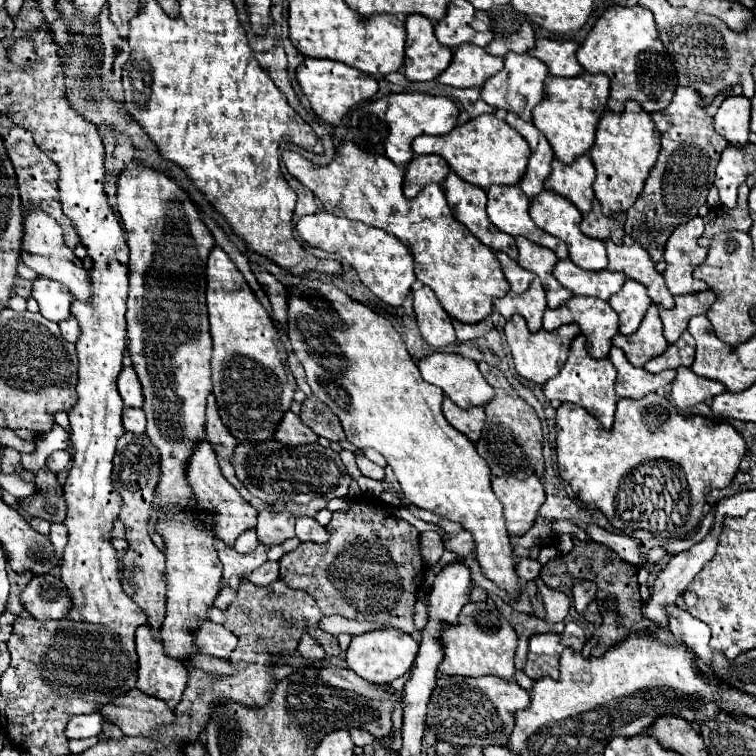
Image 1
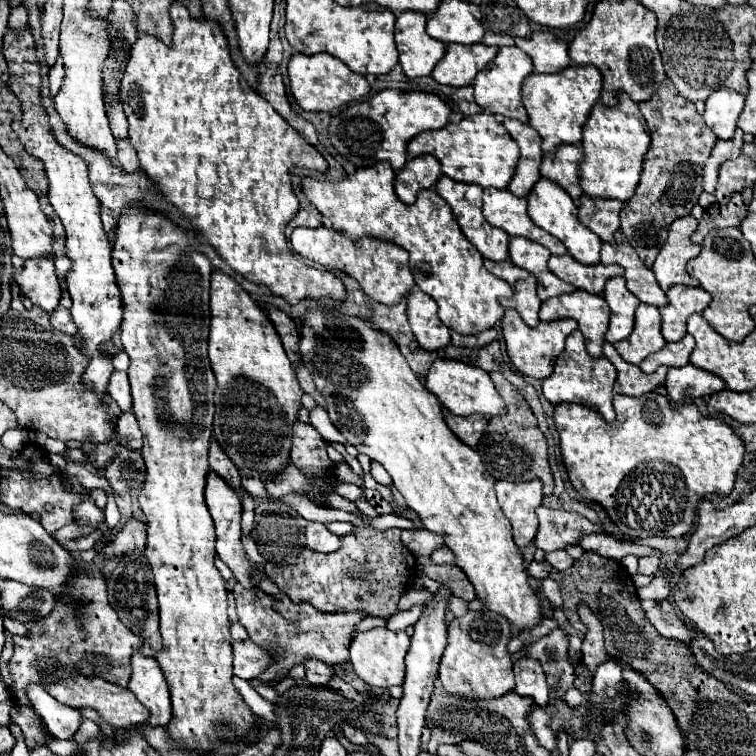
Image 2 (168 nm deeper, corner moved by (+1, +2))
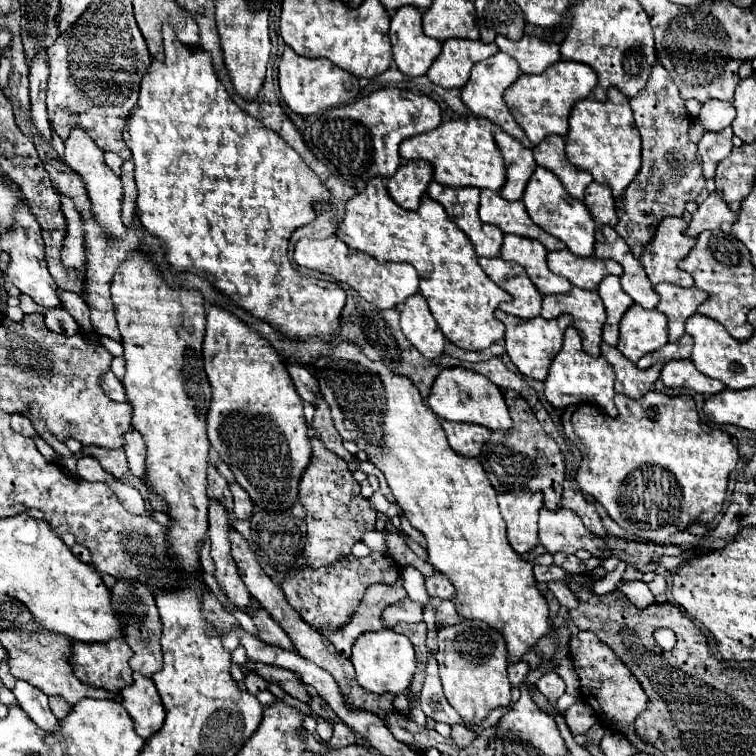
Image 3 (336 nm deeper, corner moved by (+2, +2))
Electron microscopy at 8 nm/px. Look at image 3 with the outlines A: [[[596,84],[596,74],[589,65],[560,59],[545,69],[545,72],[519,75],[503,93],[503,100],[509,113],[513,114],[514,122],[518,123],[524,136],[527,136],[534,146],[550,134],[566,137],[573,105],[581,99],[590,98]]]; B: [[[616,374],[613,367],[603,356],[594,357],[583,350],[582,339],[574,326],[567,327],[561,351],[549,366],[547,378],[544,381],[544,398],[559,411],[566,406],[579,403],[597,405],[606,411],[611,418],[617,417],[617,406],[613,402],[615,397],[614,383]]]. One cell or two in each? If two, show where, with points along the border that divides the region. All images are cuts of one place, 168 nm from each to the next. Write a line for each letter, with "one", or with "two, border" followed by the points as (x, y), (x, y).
A: one
B: one

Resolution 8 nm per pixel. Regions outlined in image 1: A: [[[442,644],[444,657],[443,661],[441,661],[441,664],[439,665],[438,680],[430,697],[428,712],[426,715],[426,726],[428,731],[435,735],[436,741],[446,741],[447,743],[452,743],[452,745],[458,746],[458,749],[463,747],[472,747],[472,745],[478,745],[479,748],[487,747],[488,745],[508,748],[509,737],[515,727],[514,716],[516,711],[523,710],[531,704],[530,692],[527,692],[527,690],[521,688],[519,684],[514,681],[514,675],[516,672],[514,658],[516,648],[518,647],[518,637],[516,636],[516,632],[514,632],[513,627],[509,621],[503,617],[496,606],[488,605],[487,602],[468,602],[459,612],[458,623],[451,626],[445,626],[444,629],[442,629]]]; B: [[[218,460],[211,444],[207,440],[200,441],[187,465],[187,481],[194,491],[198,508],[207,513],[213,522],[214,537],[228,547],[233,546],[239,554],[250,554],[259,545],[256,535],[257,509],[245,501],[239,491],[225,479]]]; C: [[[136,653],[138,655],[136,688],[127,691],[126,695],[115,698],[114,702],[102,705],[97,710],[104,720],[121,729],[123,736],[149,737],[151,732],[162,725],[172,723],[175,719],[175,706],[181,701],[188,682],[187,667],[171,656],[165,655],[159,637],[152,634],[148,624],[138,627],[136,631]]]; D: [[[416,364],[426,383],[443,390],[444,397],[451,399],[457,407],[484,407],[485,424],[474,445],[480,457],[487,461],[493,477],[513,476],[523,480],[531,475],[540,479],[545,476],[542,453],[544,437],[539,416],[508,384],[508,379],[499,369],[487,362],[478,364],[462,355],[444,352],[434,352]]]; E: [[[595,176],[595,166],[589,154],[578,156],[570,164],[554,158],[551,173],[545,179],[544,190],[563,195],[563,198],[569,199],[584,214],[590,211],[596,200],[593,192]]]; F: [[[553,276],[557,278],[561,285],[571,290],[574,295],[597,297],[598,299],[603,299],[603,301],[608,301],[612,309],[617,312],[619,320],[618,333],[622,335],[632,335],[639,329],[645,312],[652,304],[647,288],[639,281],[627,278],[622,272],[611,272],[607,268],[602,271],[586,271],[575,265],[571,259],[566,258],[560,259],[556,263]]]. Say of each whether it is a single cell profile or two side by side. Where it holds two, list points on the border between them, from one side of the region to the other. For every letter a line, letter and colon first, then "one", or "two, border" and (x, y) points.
A: two, border (439, 675), (476, 677), (493, 674), (504, 680), (513, 680)
B: two, border (255, 528), (247, 528), (234, 541), (233, 545)
C: two, border (136, 688), (151, 696), (160, 698), (173, 710)
D: two, border (478, 364), (478, 370), (493, 387), (495, 394), (484, 407)
E: one
F: two, border (628, 278), (619, 290), (608, 300)

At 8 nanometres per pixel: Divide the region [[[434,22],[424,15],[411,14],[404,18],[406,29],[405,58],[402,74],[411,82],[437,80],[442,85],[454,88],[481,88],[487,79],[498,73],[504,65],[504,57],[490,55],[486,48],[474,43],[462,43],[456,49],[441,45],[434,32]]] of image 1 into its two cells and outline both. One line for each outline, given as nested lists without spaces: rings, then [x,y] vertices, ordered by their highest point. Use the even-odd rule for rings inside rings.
[[[411,14],[404,18],[405,58],[401,72],[411,82],[436,80],[451,63],[452,49],[437,41],[434,24],[424,15]]]
[[[462,43],[452,53],[451,63],[436,80],[454,88],[481,88],[504,65],[503,56],[490,55],[486,48],[474,43]]]

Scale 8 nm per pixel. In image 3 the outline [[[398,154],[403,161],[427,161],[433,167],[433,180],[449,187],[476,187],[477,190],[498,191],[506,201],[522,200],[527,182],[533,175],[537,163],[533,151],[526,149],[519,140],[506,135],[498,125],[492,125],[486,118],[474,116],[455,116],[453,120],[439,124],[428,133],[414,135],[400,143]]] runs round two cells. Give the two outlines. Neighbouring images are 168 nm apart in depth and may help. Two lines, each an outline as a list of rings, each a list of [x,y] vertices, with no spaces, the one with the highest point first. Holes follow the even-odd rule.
[[[455,116],[428,133],[414,135],[400,143],[398,154],[403,161],[427,161],[433,167],[433,180],[449,187],[476,187],[498,191],[506,180],[505,163],[492,134],[492,124],[484,117]]]
[[[498,125],[492,126],[492,134],[506,169],[505,184],[498,193],[506,201],[520,201],[527,182],[538,165],[533,151],[523,147],[519,140],[513,140],[513,137],[506,135]]]

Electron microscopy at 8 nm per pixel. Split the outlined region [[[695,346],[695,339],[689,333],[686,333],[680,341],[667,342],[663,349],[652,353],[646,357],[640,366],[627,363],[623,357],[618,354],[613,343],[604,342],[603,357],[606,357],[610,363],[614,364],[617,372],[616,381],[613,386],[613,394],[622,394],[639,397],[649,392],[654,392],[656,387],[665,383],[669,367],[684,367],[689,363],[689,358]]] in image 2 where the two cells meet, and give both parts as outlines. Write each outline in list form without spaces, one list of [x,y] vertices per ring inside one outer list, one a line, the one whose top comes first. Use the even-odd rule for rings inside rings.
[[[686,333],[680,341],[667,342],[663,349],[652,353],[640,363],[640,369],[646,374],[654,373],[658,367],[684,367],[689,363],[689,358],[695,346],[695,339]]]
[[[604,342],[603,357],[614,364],[617,372],[613,386],[613,394],[622,394],[639,397],[654,392],[656,387],[665,383],[668,368],[661,366],[654,373],[646,374],[639,366],[627,363],[618,354],[613,343]]]

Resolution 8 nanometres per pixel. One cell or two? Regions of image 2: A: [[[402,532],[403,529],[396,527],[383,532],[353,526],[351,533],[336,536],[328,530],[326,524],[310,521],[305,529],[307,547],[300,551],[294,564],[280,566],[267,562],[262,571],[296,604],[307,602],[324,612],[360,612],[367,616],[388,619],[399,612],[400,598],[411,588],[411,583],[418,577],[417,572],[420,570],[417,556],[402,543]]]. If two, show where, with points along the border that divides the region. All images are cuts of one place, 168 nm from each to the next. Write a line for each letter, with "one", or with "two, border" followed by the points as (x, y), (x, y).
A: two, border (339, 536), (340, 544), (332, 551), (320, 551), (307, 547)

